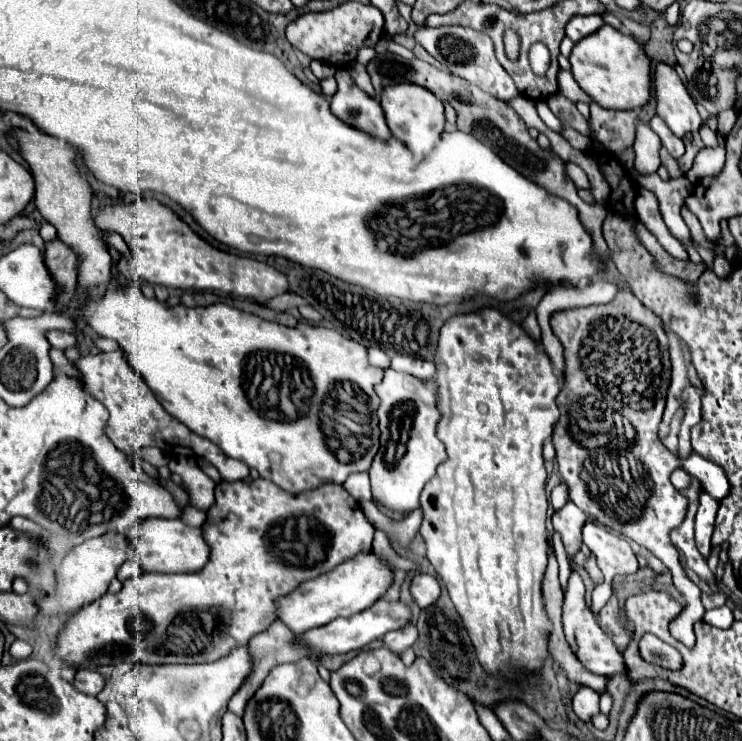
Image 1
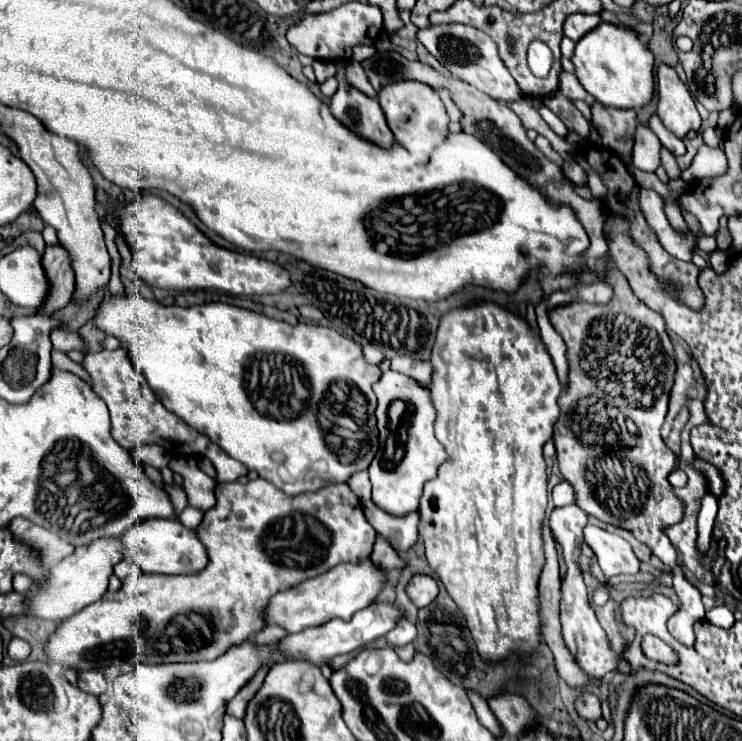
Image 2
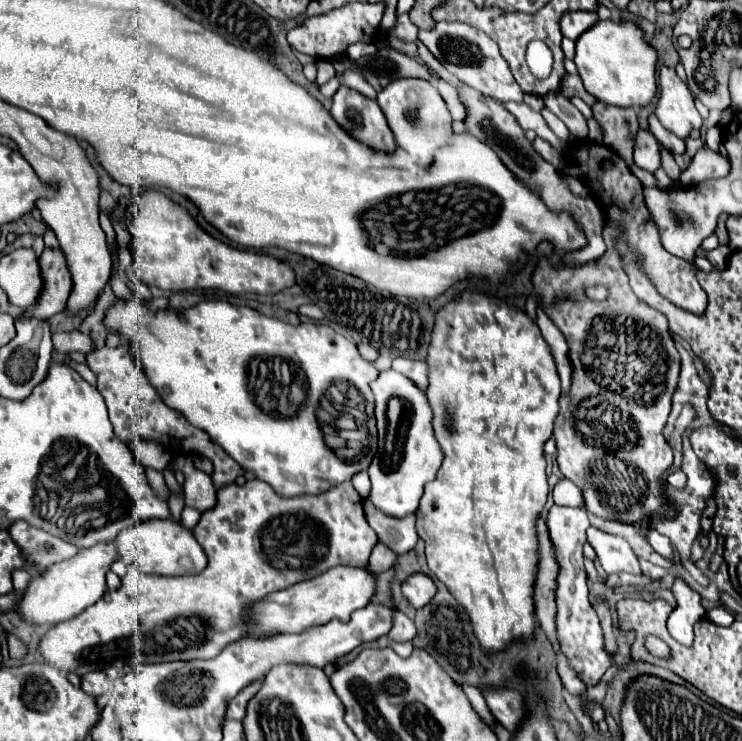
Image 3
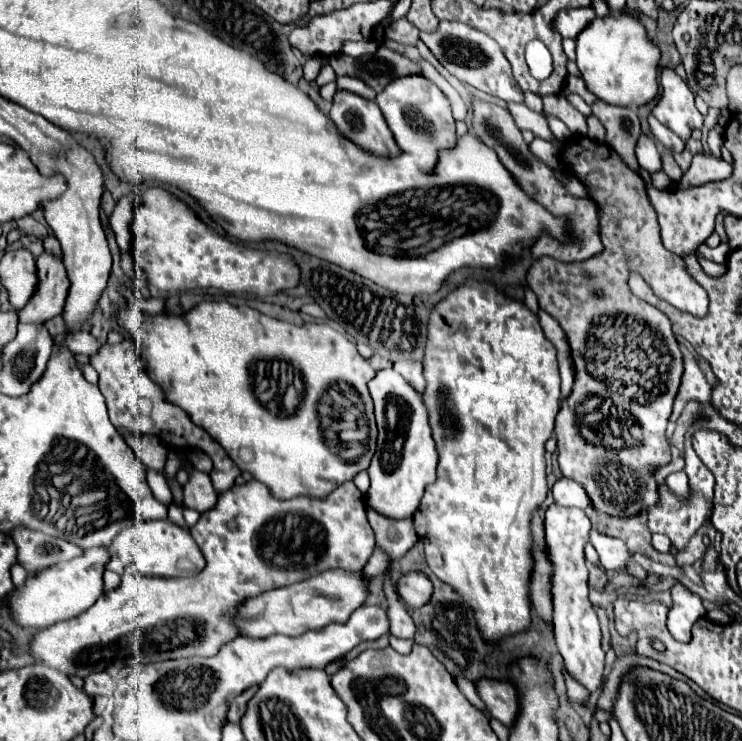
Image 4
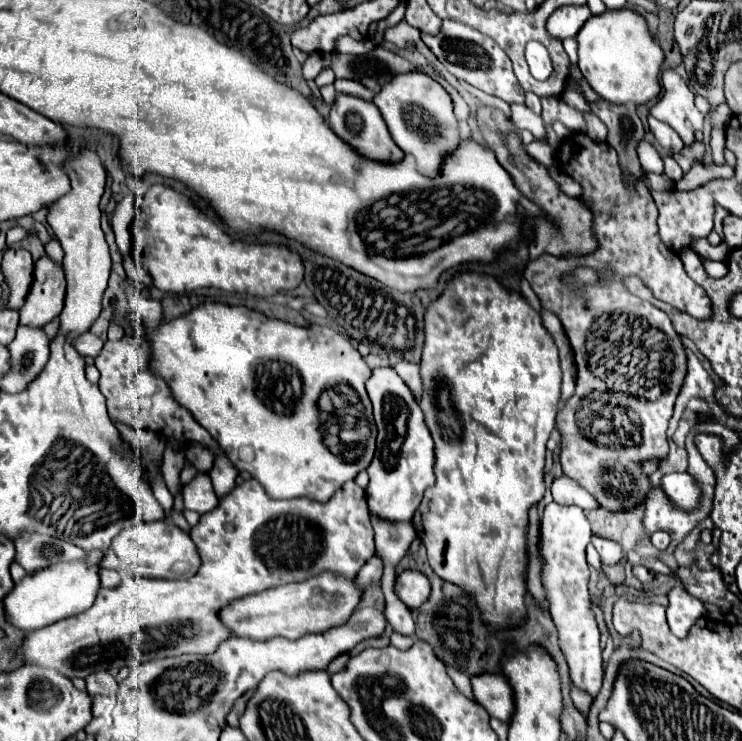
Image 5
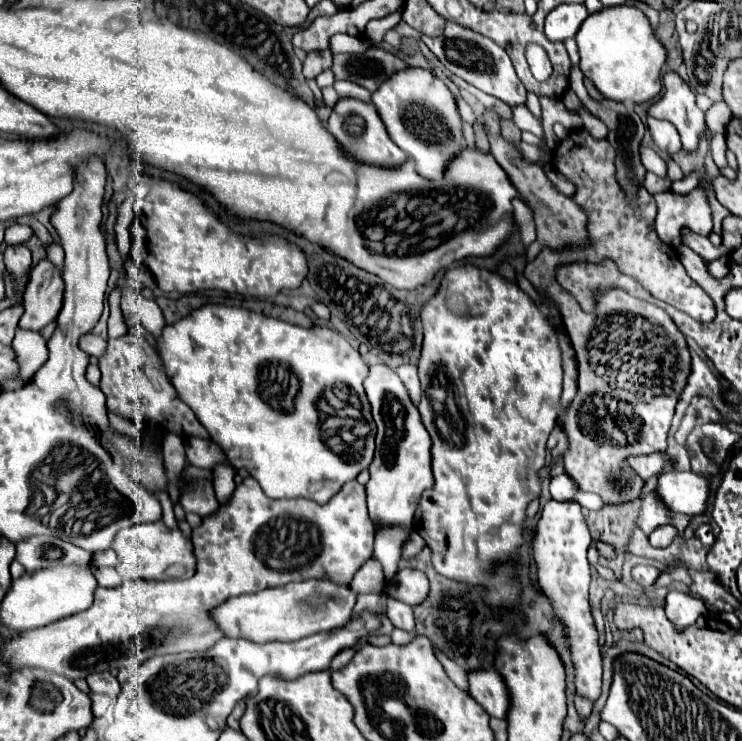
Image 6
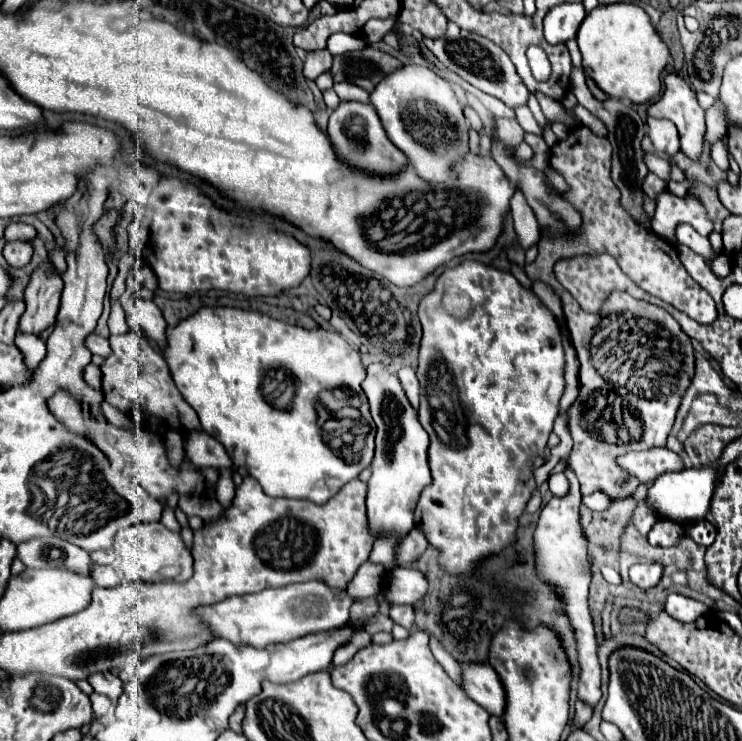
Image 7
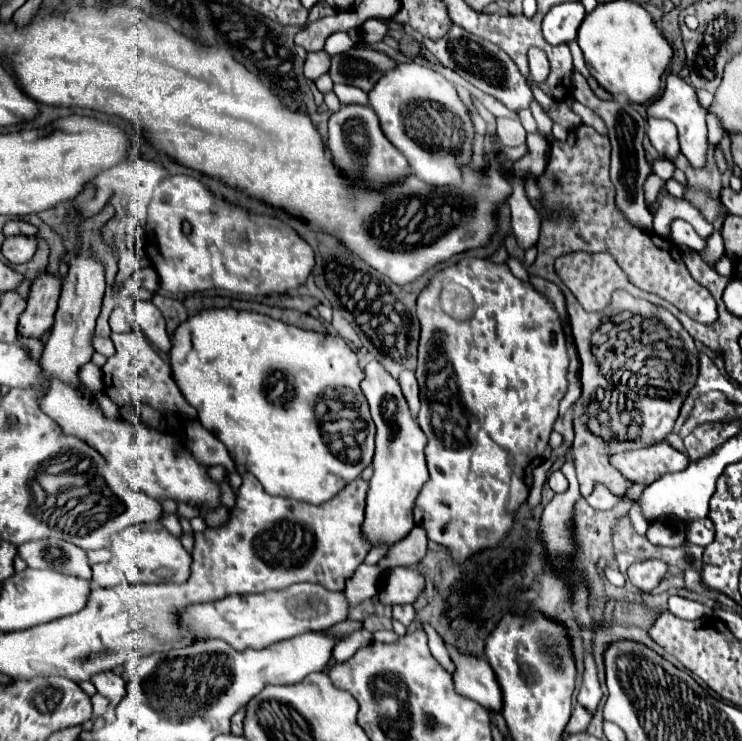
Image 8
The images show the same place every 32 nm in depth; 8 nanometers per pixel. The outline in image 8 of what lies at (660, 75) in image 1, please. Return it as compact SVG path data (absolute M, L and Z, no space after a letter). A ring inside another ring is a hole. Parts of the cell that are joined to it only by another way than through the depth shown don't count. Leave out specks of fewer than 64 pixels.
M670 74L666 78L666 86L664 86L664 94L650 104L648 114L652 118L666 118L672 120L678 128L678 140L680 140L680 152L692 162L692 166L700 168L704 166L704 158L706 158L706 148L708 148L708 130L706 130L706 110L700 106L698 98L696 98L696 90L692 86L688 86L680 76Z

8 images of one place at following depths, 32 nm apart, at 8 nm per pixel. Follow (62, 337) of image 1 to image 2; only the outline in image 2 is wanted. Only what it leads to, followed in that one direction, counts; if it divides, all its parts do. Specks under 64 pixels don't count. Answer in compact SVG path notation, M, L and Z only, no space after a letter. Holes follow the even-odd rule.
M52 330L50 340L56 350L68 352L68 350L84 350L84 340L80 338L78 332L68 332L68 330Z

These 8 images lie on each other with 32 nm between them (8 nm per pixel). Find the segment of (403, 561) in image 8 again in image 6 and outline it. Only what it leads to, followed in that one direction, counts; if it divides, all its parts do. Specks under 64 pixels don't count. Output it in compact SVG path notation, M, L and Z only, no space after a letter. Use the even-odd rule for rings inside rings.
M414 532L412 536L410 536L410 540L406 542L406 546L404 546L404 552L402 552L402 558L414 558L420 550L424 548L424 540L420 538L420 534L418 532Z

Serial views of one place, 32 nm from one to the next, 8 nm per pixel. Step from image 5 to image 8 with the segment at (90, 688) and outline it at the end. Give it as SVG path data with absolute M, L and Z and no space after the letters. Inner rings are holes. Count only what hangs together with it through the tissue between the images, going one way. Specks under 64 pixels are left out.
M100 672L96 676L92 676L90 680L94 684L94 688L98 690L98 694L106 696L110 700L110 714L114 712L116 704L124 698L126 694L126 684L120 676L116 676L114 672Z

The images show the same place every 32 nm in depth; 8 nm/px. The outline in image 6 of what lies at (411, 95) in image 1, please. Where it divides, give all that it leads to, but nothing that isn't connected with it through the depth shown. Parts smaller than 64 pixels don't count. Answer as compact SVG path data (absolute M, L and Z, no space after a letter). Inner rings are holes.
M408 68L392 74L372 94L390 138L416 162L416 172L428 180L442 180L446 164L458 156L464 146L462 120L456 112L456 100L450 88L430 70Z

